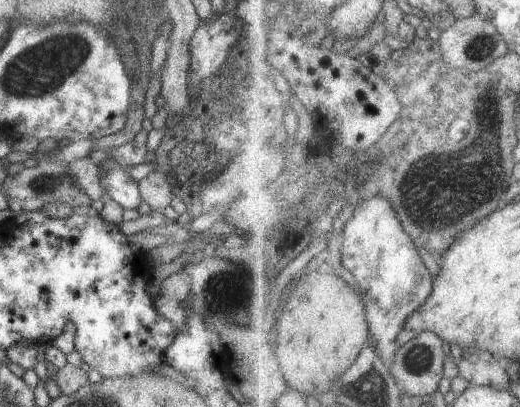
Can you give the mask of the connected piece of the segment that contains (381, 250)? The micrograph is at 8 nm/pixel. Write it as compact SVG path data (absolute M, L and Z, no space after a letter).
M375 195L370 199L364 200L358 207L355 207L353 216L344 227L345 240L342 245L343 266L353 272L359 278L363 286L363 298L367 302L368 318L372 336L377 341L379 353L392 368L393 361L397 357L398 350L397 338L401 330L406 328L412 314L426 304L429 297L434 293L436 277L427 268L416 240L408 233L406 226L395 205L385 195Z

